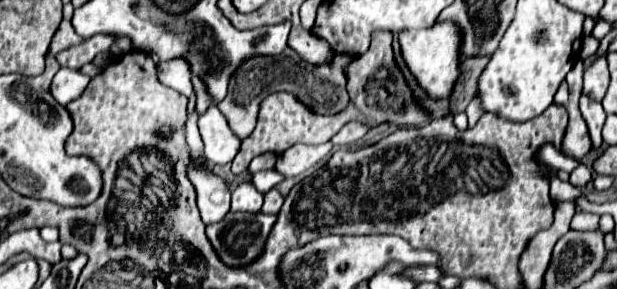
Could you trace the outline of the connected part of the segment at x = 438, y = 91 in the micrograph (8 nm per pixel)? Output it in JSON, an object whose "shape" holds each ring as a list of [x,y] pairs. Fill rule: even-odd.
{"shape":[[[443,21],[435,23],[433,27],[427,29],[403,29],[399,33],[399,43],[401,51],[405,57],[405,63],[409,65],[411,73],[419,81],[423,89],[431,97],[447,97],[453,91],[453,85],[457,77],[461,75],[459,65],[461,65],[461,45],[463,45],[463,31],[455,21]]]}

